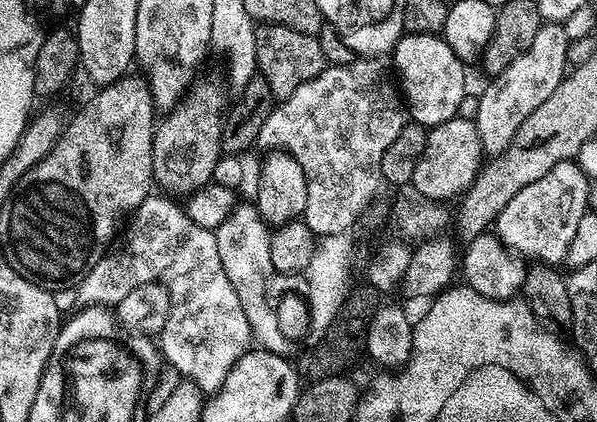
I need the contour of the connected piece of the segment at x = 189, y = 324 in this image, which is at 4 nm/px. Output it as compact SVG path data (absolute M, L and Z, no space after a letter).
M151 193L146 200L129 216L125 224L126 236L80 281L76 295L83 308L113 308L132 289L140 289L149 283L158 283L165 287L170 298L168 321L164 325L160 342L162 355L169 366L174 367L182 377L197 384L204 393L213 393L224 385L224 377L240 361L246 351L251 350L252 336L248 317L244 317L244 309L240 305L240 297L236 297L236 289L232 289L232 281L228 281L228 273L224 273L224 265L220 265L220 249L216 249L216 237L209 227L196 225L181 206L177 207L173 198L162 193Z

